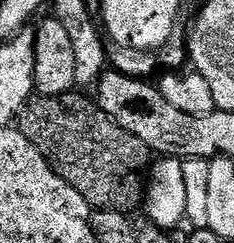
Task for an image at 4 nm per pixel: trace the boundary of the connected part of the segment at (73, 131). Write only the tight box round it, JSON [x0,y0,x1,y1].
[21,93,153,215]

